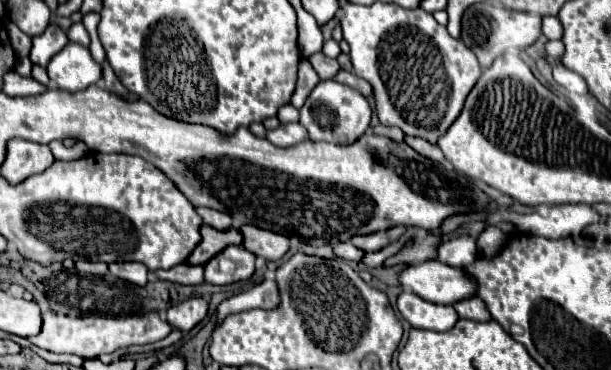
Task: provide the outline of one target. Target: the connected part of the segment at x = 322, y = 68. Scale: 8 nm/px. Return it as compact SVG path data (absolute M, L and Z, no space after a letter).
M323 52L313 54L313 56L309 58L309 62L313 64L313 68L317 70L317 74L319 74L319 78L321 78L321 80L333 78L333 76L341 70L339 62L337 62L337 60L333 60L333 58L327 58Z

